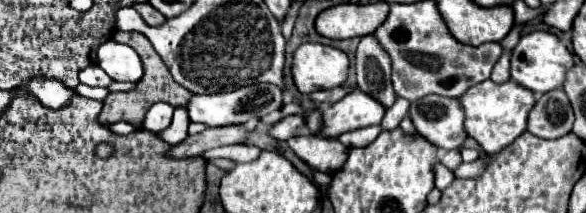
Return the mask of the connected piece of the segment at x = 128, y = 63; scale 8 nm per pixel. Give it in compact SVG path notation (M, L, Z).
M114 40L98 48L98 64L116 82L138 82L144 76L144 66L136 50Z

